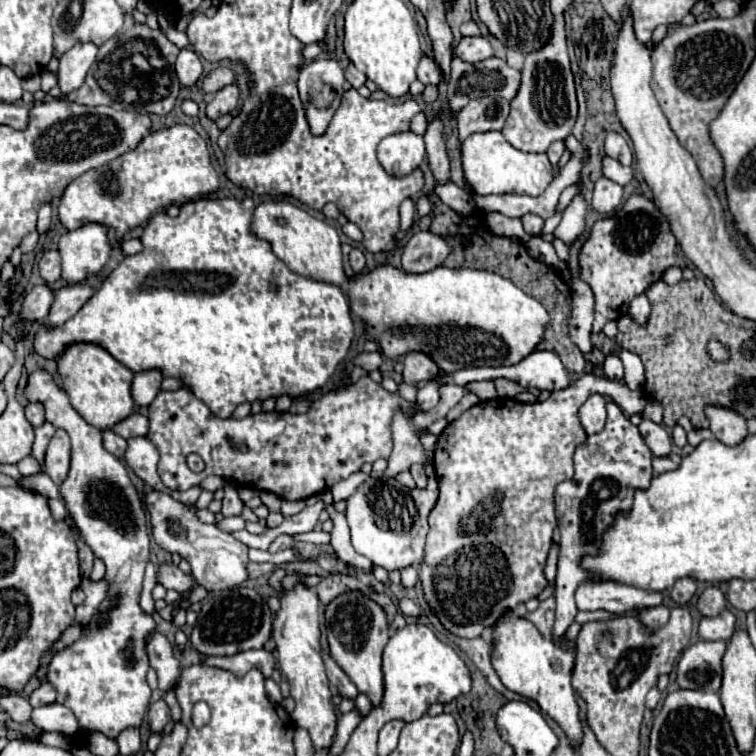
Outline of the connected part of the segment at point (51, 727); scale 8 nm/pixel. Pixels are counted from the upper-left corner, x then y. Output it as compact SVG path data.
M58 703L42 705L32 711L32 723L44 731L58 731L64 735L76 735L78 733L78 721L70 709Z

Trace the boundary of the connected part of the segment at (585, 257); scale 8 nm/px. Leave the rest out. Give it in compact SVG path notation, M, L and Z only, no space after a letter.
M632 195L616 215L596 221L580 253L580 277L590 285L596 301L594 333L600 333L606 321L628 315L630 301L662 279L664 271L676 263L676 245L666 217L642 195Z

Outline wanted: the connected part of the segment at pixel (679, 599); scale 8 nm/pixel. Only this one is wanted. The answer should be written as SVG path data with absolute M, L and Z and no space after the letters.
M684 577L684 579L678 579L674 583L674 587L670 589L670 597L678 603L678 605L684 605L690 601L690 597L696 593L696 581L690 579L690 577Z

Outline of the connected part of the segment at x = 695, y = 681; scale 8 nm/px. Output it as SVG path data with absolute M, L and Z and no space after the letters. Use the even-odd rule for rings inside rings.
M698 641L690 645L678 663L678 685L682 689L718 691L726 647L726 641Z

